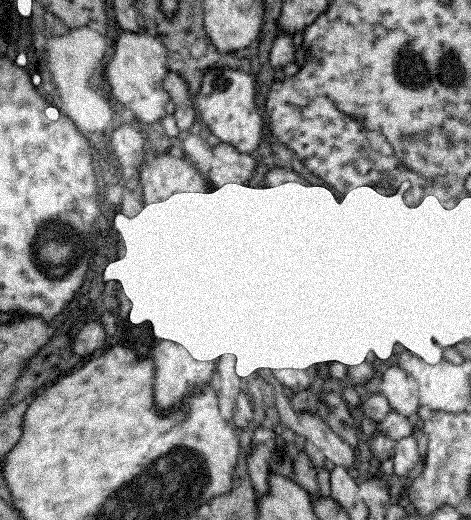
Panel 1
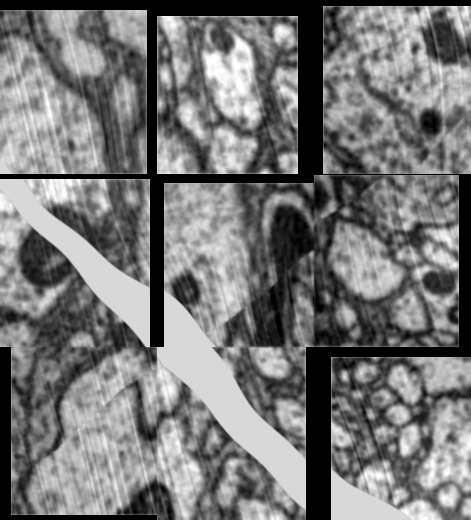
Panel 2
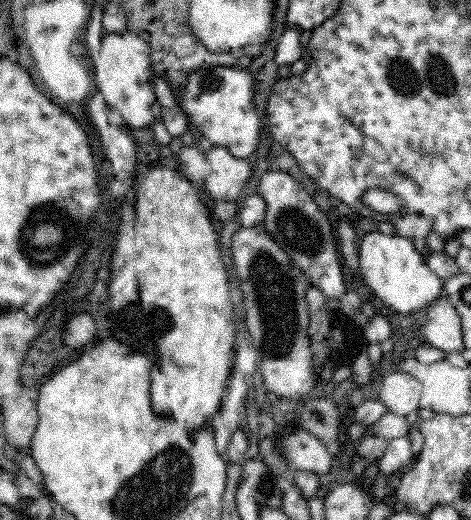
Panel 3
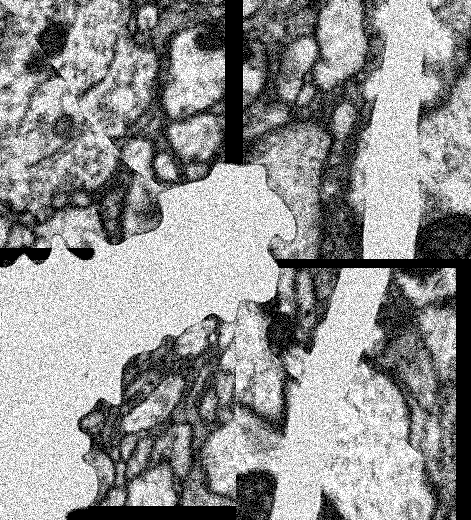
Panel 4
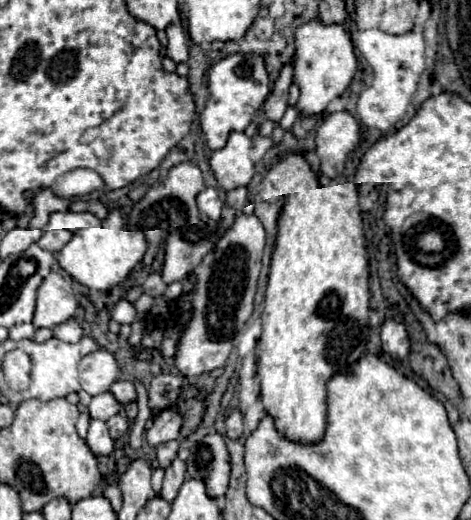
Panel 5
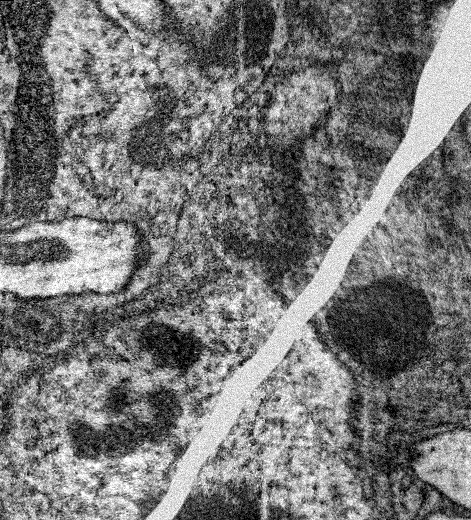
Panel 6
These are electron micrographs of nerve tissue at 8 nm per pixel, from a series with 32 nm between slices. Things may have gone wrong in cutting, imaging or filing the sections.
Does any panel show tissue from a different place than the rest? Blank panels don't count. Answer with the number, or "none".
6

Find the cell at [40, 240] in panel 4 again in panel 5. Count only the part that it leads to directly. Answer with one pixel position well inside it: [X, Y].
[104, 253]

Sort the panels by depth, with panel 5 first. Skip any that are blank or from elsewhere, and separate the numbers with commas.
5, 3, 1, 2, 4

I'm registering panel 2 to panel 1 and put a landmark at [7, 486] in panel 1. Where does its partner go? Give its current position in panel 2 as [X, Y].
[26, 504]

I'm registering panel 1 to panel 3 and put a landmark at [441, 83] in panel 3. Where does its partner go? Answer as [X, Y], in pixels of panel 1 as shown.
[452, 74]

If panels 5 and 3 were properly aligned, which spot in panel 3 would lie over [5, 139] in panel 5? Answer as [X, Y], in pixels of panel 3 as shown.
[458, 159]

